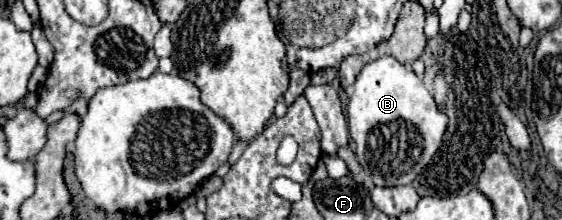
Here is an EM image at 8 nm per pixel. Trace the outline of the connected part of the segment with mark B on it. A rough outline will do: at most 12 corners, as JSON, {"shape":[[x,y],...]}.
{"shape":[[392,55],[364,65],[346,117],[378,187],[410,185],[448,119]]}

